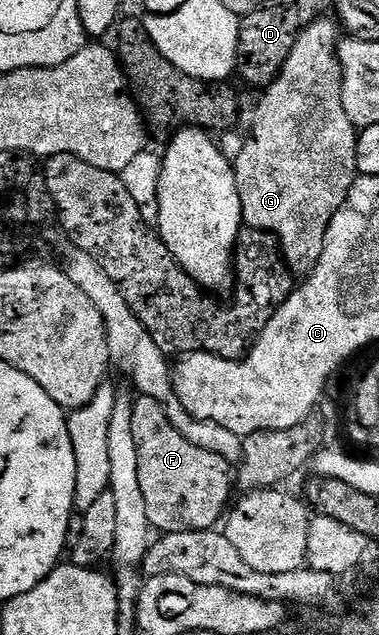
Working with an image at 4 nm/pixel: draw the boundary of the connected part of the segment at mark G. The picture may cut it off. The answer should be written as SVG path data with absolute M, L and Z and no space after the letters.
M319 17L316 22L304 29L304 33L300 33L296 45L292 46L291 53L284 61L279 75L261 92L262 100L259 101L258 108L254 111L254 128L250 131L250 140L239 149L238 156L233 156L232 159L236 185L240 193L243 224L247 227L258 227L262 231L270 231L274 234L278 239L278 244L282 246L282 258L285 259L287 267L298 277L308 276L316 269L316 265L320 261L320 253L324 253L324 237L328 237L328 225L332 225L332 217L340 209L340 205L344 205L354 180L360 175L357 169L357 141L360 131L352 121L348 121L348 113L344 109L342 66L338 60L339 42L339 24L330 17Z

